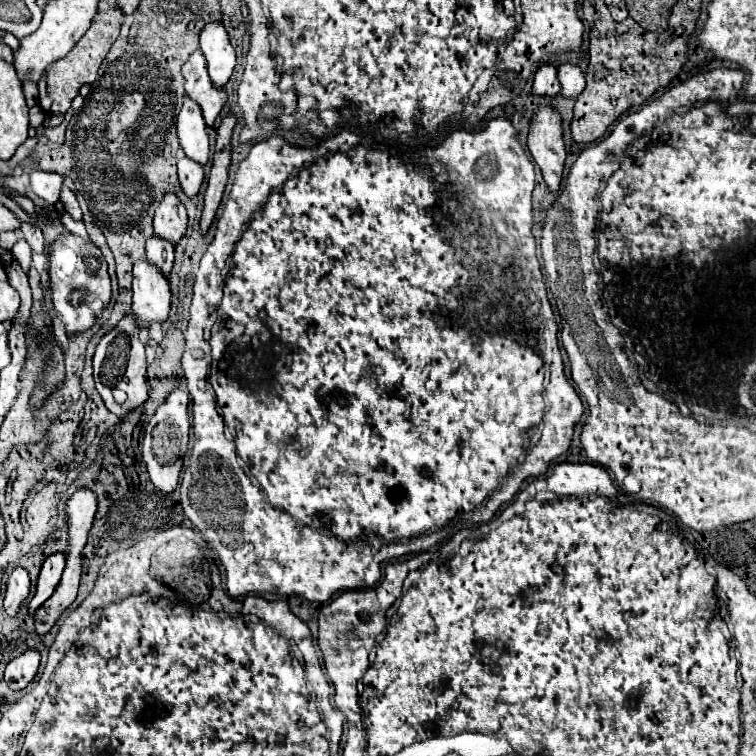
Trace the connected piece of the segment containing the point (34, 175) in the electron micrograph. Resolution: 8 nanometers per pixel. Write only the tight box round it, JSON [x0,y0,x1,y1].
[31,171,63,203]

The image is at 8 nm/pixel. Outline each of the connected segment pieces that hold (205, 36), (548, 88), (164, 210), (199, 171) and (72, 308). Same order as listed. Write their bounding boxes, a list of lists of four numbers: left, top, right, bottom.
[[199,21,235,87],[531,65,559,97],[153,191,187,243],[177,155,203,197],[49,231,111,335]]

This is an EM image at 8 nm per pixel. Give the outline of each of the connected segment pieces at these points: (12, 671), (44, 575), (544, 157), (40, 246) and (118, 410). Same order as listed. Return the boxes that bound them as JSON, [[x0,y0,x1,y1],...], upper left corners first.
[[5,649,41,689],[27,553,63,615],[527,107,567,193],[21,223,45,253],[93,313,147,419]]

